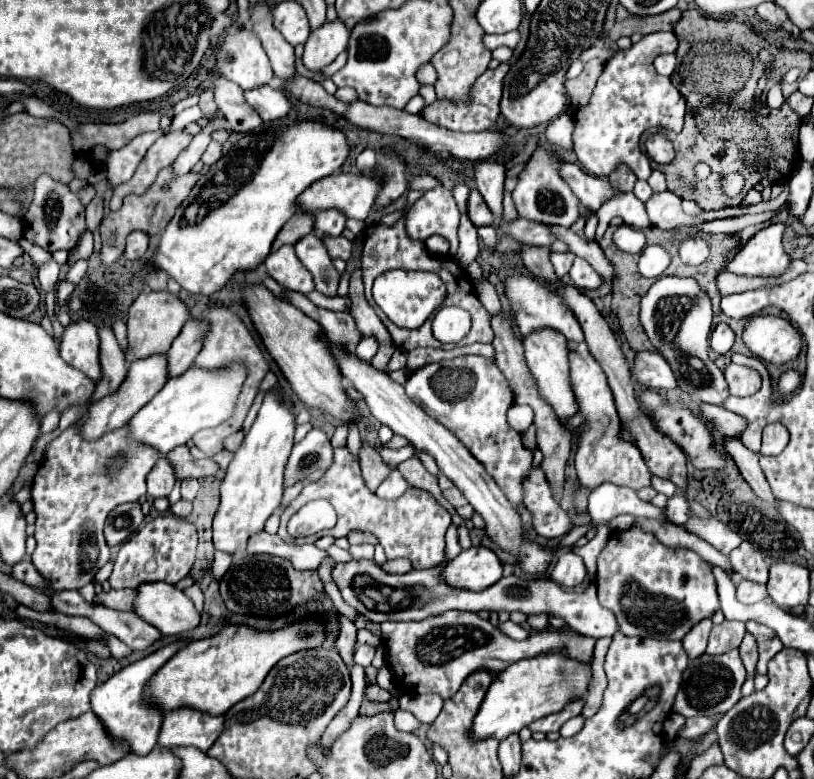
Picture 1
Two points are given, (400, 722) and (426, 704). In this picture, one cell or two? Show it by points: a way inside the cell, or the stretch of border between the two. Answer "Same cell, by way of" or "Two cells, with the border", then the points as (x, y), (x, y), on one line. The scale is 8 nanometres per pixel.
Two cells, with the border (399, 708), (405, 711), (410, 711), (422, 724)

